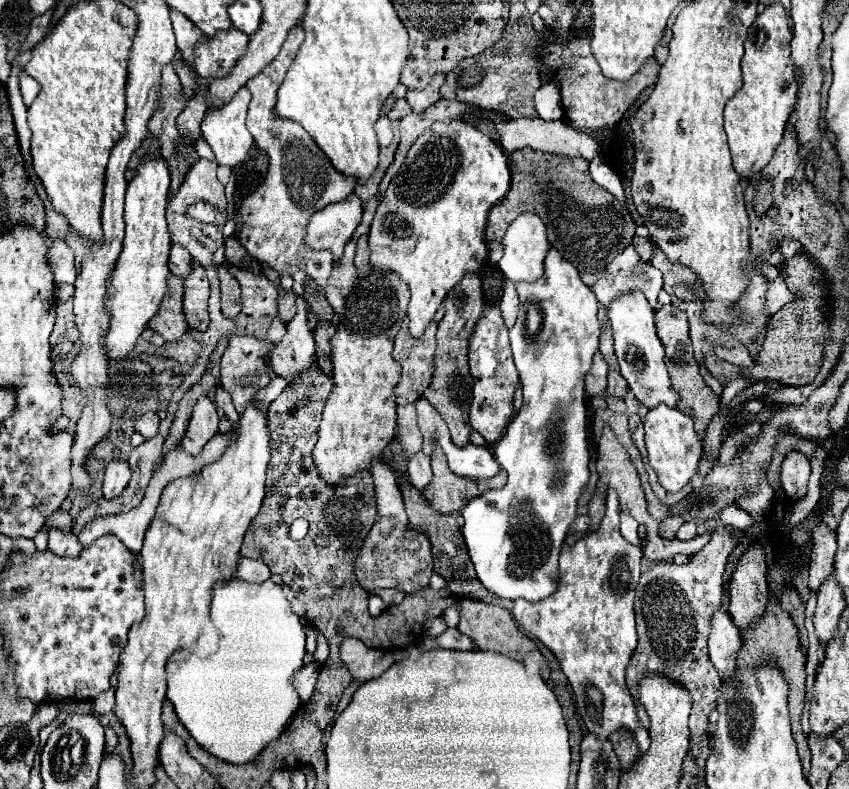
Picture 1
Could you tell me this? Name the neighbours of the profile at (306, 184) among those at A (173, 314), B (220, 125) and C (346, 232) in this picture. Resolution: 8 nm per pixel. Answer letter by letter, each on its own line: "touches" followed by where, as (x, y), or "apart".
A: apart
B: touches (246, 115)
C: touches (307, 225)

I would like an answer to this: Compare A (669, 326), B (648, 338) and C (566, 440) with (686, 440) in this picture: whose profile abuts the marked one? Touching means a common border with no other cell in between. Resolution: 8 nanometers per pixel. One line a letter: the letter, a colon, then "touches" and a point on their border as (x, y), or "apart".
A: touches (692, 421)
B: touches (665, 404)
C: apart

